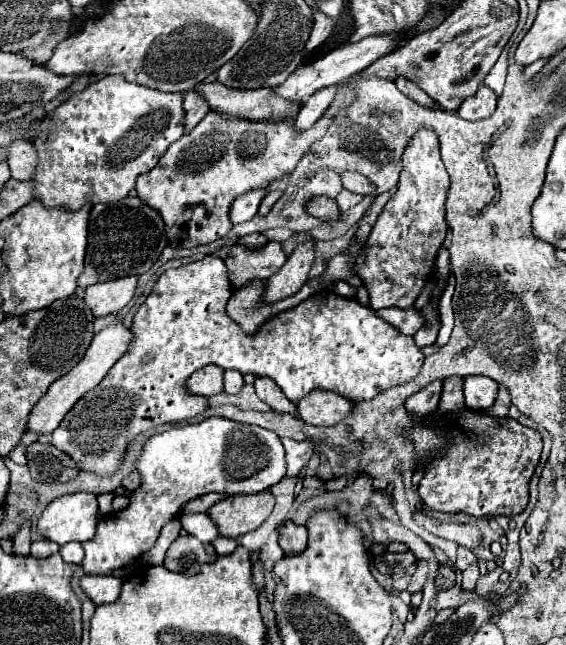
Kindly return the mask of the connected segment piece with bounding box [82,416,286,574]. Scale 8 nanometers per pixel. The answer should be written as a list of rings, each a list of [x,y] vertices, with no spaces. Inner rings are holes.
[[[210,416],[202,422],[174,426],[148,438],[136,460],[136,472],[142,476],[142,482],[130,492],[128,508],[104,516],[98,522],[94,538],[82,544],[86,552],[82,568],[86,574],[112,574],[128,562],[138,560],[156,544],[160,530],[178,518],[182,506],[192,498],[208,492],[232,496],[272,488],[286,476],[286,460],[284,446],[272,430]]]

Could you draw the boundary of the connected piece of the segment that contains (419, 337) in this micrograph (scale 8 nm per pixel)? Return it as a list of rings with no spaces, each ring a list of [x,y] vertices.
[[[440,322],[436,324],[424,324],[416,334],[414,334],[414,340],[418,344],[418,348],[424,348],[424,346],[430,346],[436,342],[436,336],[438,336],[438,328],[440,328]]]

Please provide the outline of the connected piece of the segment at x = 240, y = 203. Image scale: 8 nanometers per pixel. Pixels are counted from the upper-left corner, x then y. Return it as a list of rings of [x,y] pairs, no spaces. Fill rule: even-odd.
[[[256,188],[250,192],[244,192],[242,196],[238,196],[232,206],[230,206],[230,222],[232,224],[240,224],[240,222],[248,222],[256,216],[258,206],[262,202],[262,198],[266,196],[268,188]]]

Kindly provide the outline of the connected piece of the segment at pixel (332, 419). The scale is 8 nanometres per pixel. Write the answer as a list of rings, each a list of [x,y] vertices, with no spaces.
[[[310,392],[296,402],[296,412],[306,424],[334,426],[350,414],[352,406],[352,400],[342,400],[334,392]]]

